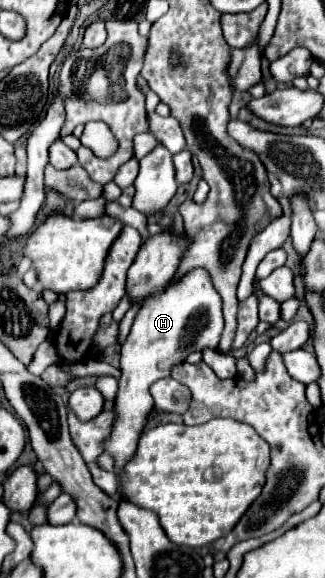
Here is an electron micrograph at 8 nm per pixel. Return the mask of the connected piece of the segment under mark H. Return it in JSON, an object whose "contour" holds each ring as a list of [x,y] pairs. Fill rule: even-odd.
{"contour":[[[195,268],[193,272],[185,274],[177,284],[169,284],[161,294],[151,296],[139,308],[131,326],[131,334],[121,346],[121,378],[113,404],[115,420],[111,434],[103,440],[105,454],[113,456],[115,460],[117,476],[123,474],[125,464],[133,458],[141,432],[153,412],[153,398],[149,394],[151,384],[167,378],[171,368],[175,364],[181,364],[191,352],[203,350],[205,346],[215,348],[221,336],[221,328],[221,298],[217,296],[217,290],[213,288],[209,274],[203,272],[203,268]]]}

